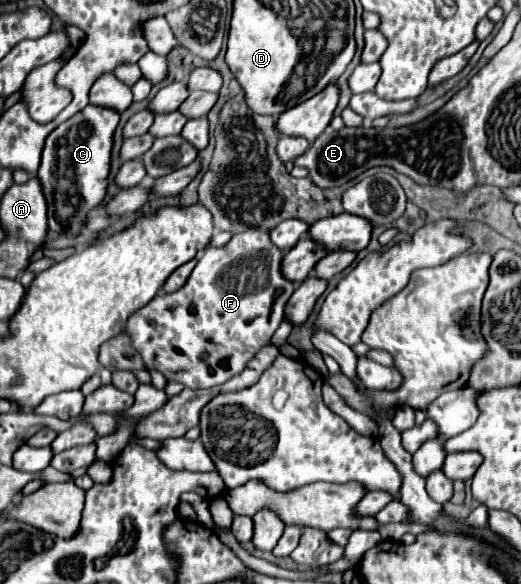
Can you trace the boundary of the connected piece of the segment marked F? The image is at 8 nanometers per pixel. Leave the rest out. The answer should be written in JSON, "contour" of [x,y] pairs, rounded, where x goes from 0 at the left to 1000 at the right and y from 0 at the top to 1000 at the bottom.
{"contour":[[[509,394],[451,401],[440,418],[424,425],[401,421],[347,497],[301,503],[248,541],[236,568],[255,579],[255,592],[263,592],[278,620],[278,634],[301,634],[321,654],[344,654],[367,668],[409,664],[463,640],[486,606],[493,606],[505,589],[516,589],[520,572],[543,551],[543,527],[566,497],[566,486],[547,479],[536,466],[539,438],[543,432],[520,418],[516,397]]]}

